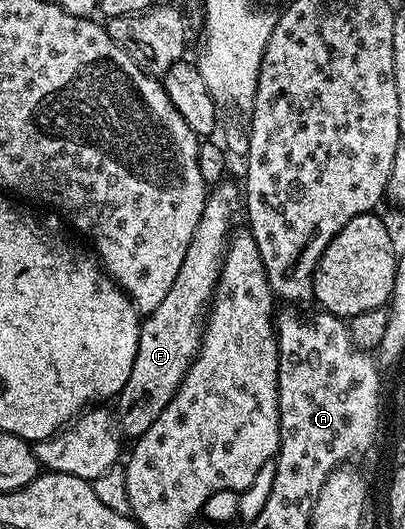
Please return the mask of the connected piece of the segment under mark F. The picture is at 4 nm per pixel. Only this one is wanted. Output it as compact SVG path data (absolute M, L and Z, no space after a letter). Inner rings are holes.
M221 180L209 189L208 201L202 208L202 220L198 220L190 248L186 248L186 260L182 260L182 268L178 268L178 277L174 279L170 292L166 292L166 300L162 300L162 304L158 304L158 308L154 308L154 312L147 314L140 323L134 368L130 368L126 384L114 399L114 421L125 439L140 438L146 428L162 416L162 408L170 404L188 365L200 350L206 311L212 305L212 293L216 290L228 240L234 229L232 221L236 218L236 202L238 206L242 198L241 187L228 181Z

